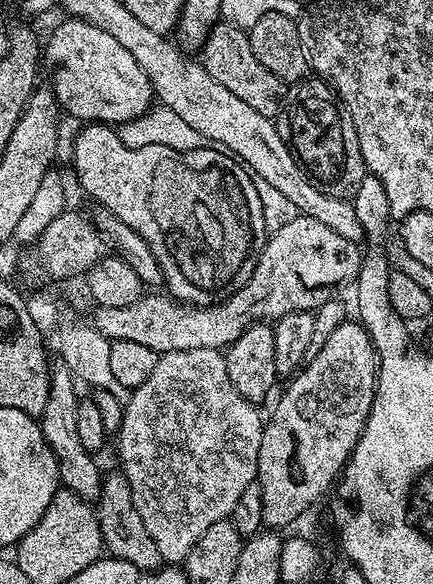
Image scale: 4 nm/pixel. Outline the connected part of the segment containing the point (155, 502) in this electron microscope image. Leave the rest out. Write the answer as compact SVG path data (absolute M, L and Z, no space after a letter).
M190 348L179 350L169 354L159 355L154 364L154 372L150 372L150 380L146 380L141 386L131 391L131 398L124 407L124 419L118 435L120 441L120 462L122 472L126 480L130 480L130 492L134 492L134 504L138 508L138 516L142 516L142 524L146 524L146 532L150 532L150 540L158 547L161 559L168 564L180 564L187 558L188 553L198 544L198 540L210 528L210 524L218 524L225 521L231 515L234 504L238 504L238 496L246 492L250 483L256 481L256 469L258 468L258 448L262 448L262 432L265 419L253 403L247 402L230 384L230 372L226 372L226 360L219 350L210 348Z

